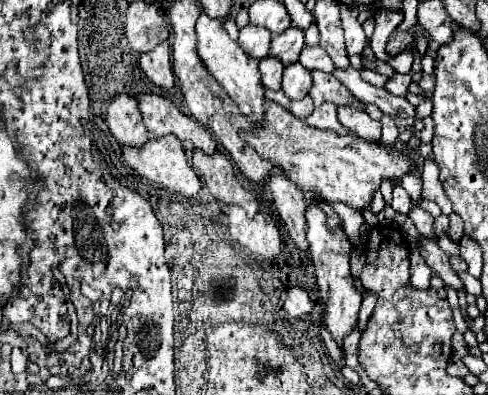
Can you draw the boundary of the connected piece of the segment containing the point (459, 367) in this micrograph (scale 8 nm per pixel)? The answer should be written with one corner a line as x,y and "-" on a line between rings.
453,356
447,366
447,373
451,376
457,376
464,378
470,373
469,369
465,366
461,359
458,359
456,356

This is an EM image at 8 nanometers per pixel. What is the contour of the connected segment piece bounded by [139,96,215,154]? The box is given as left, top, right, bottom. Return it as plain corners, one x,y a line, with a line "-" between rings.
141,96
139,108
149,130
149,138
177,136
181,142
191,142
193,148
201,148
207,154
215,154
213,136
193,118
179,112
170,100
163,96

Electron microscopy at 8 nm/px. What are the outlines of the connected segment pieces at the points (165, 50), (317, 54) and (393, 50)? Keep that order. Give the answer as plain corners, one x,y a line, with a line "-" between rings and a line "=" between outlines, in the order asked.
161,42
155,50
141,54
139,66
153,84
157,84
161,88
171,88
175,84
169,42
=
305,46
301,50
301,56
299,56
299,62
307,68
307,70
323,70
327,74
333,74
335,72
335,64
333,60
329,58
329,54
321,48
321,46
=
393,32
389,36
389,42
387,42
387,48
385,50
389,54
399,54
405,48
409,48
409,44
413,44
413,34
411,32

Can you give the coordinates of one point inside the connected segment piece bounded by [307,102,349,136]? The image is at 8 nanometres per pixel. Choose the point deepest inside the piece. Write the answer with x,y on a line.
324,117

